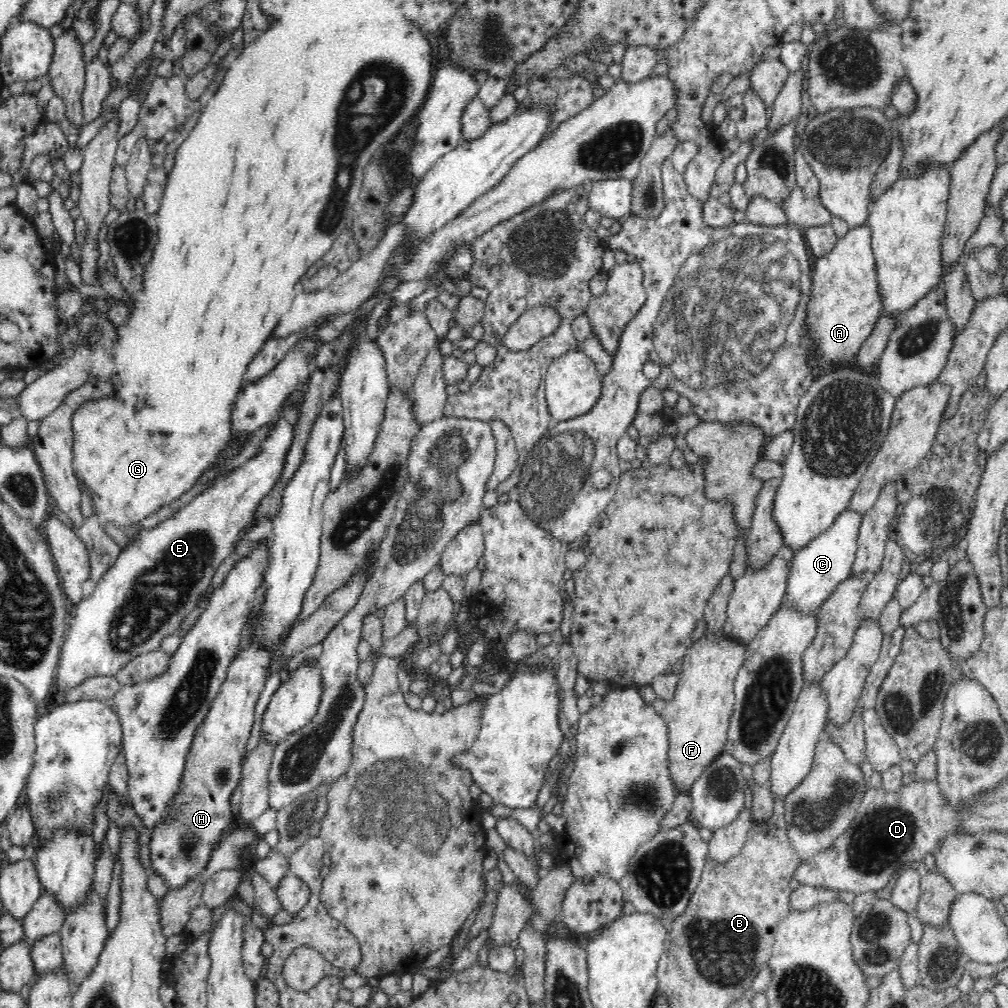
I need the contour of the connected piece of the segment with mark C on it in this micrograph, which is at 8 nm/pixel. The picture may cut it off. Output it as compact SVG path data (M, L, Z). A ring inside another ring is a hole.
M846 508L836 516L834 524L828 530L811 540L805 547L796 550L787 581L784 600L786 604L803 614L816 615L820 606L836 590L836 586L851 576L862 519L863 516L859 512Z

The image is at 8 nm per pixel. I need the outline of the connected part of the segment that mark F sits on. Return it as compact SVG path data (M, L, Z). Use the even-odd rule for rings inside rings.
M724 632L705 633L691 643L683 658L679 683L674 696L666 701L666 707L661 713L668 727L668 768L672 781L675 783L677 794L691 794L694 782L703 774L707 766L722 752L727 741L729 722L734 710L734 688L736 675L744 662L746 645L734 641Z

